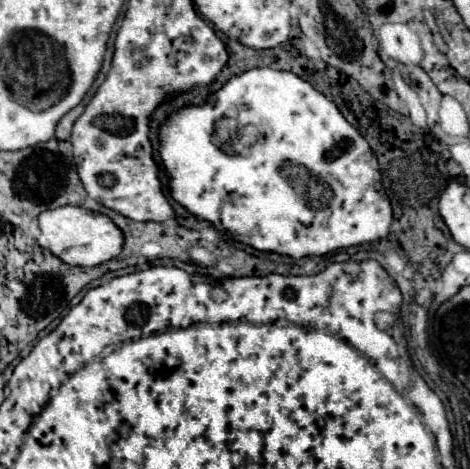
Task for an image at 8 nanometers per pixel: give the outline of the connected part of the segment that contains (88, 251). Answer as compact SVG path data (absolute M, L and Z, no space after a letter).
M61 206L55 210L47 210L39 216L41 236L37 244L41 248L51 250L57 258L71 266L99 266L107 260L113 260L123 250L123 232L113 224L113 220L105 214L91 212L81 206Z

